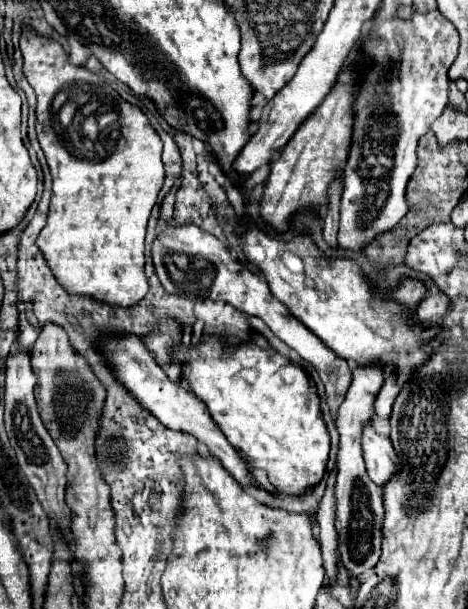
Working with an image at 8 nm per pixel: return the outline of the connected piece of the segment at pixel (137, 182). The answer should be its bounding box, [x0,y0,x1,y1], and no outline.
[21,26,165,306]

